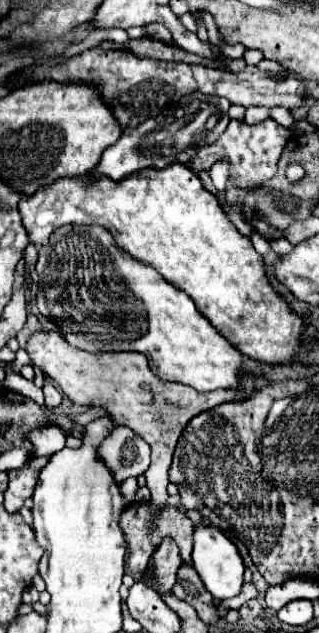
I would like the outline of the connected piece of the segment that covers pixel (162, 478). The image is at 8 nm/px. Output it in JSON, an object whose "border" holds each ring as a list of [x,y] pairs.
{"border":[[[37,332],[29,338],[27,354],[33,364],[43,370],[49,378],[53,378],[63,394],[73,404],[85,406],[103,406],[113,416],[113,422],[119,426],[127,426],[137,432],[151,446],[151,466],[145,472],[147,488],[151,492],[151,514],[157,516],[167,500],[167,472],[171,466],[171,458],[177,446],[177,440],[191,418],[197,414],[215,408],[223,402],[239,402],[245,400],[253,388],[257,378],[265,378],[263,374],[239,374],[239,388],[215,390],[209,394],[199,394],[197,390],[173,382],[163,382],[157,374],[151,372],[147,356],[135,352],[97,352],[89,354],[71,346],[57,332]]]}

